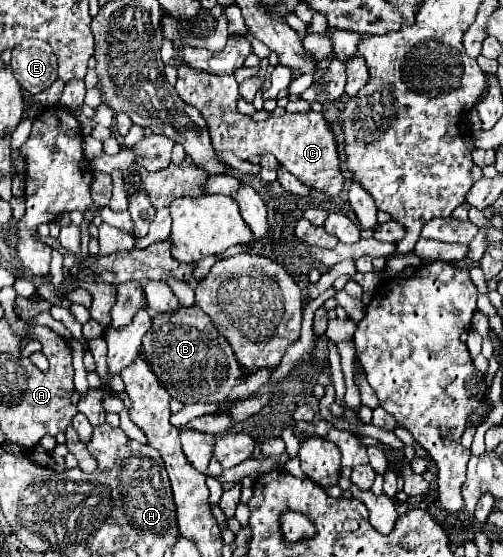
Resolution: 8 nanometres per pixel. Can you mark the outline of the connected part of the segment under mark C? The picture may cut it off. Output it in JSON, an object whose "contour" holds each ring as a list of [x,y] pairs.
{"contour":[[[178,67],[176,91],[180,99],[196,107],[206,119],[214,151],[232,151],[244,161],[260,153],[272,153],[278,163],[286,167],[306,187],[316,189],[328,197],[334,197],[342,191],[344,175],[340,171],[336,143],[322,113],[284,113],[282,117],[270,117],[270,121],[254,123],[248,115],[242,115],[236,109],[240,91],[234,75],[218,77],[204,71],[190,71],[188,67]]]}

